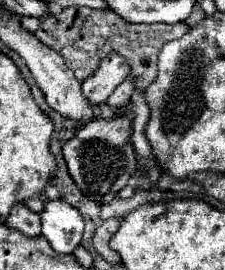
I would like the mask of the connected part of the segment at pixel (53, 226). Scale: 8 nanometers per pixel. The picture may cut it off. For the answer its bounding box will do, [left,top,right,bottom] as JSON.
[40,200,84,254]

